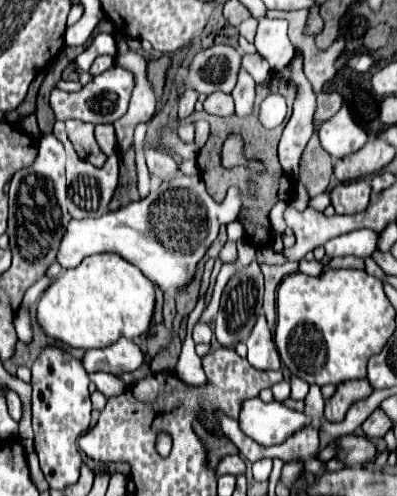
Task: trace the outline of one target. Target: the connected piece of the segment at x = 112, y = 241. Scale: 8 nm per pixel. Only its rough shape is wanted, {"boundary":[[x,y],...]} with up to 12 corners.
{"boundary":[[177,176],[101,218],[71,220],[57,262],[113,252],[163,292],[235,220],[201,176]]}

